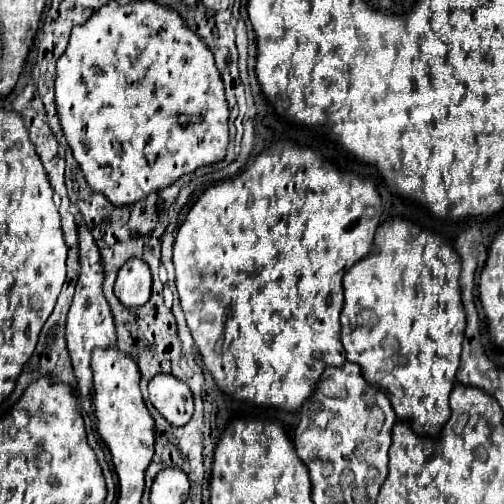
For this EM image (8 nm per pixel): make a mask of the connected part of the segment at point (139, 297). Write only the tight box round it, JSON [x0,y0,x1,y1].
[114,257,152,307]

